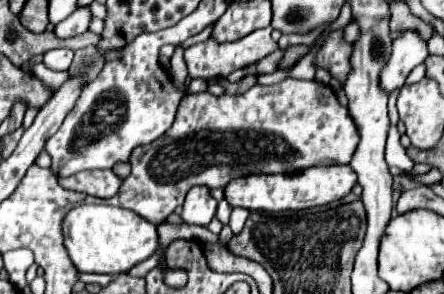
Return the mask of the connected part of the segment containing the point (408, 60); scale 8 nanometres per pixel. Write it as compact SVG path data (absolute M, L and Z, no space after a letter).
M404 31L392 45L392 55L380 73L380 87L386 95L396 89L402 89L410 71L424 63L428 57L426 41L416 31Z

